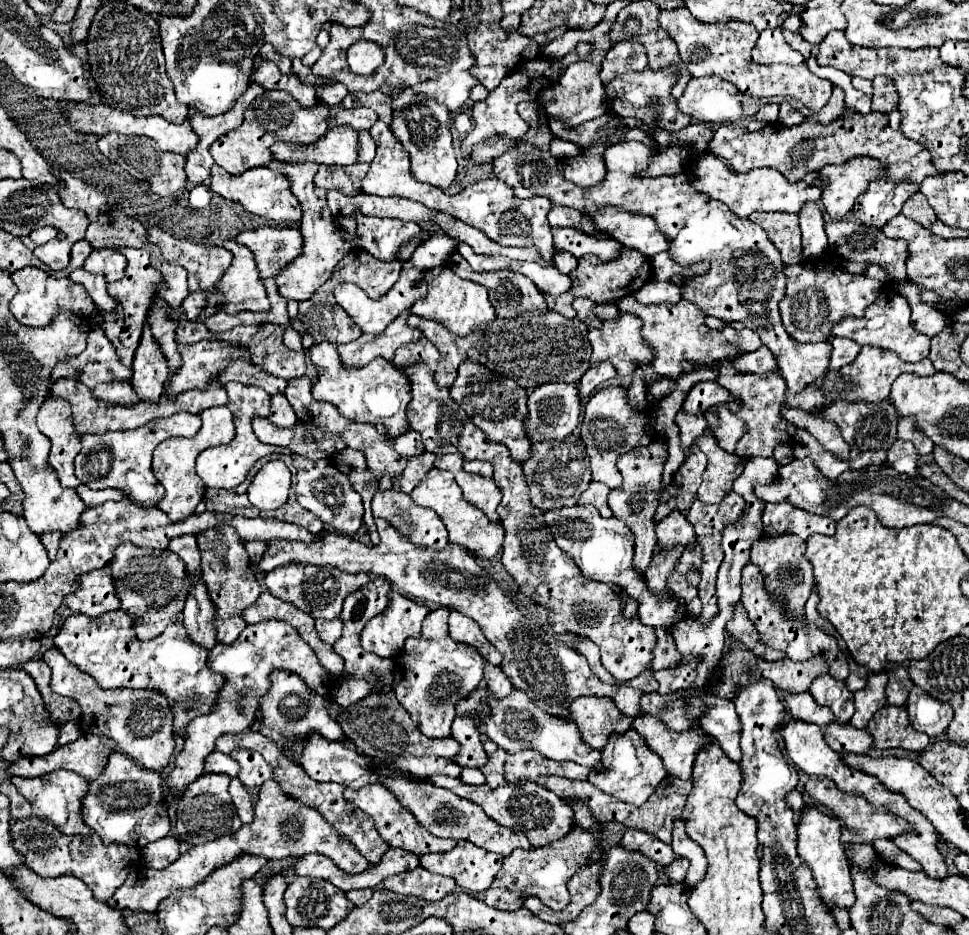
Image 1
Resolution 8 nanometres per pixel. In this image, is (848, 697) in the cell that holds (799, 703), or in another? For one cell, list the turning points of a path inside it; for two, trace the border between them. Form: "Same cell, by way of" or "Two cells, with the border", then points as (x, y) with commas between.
Two cells, with the border (809, 690), (812, 693), (812, 696), (815, 696), (816, 702), (819, 702), (821, 705), (830, 707), (832, 709), (832, 712), (835, 712), (835, 721)

